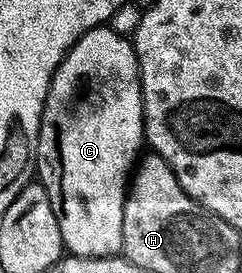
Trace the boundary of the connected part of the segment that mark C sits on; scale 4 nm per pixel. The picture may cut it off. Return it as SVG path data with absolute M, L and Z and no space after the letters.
M101 25L92 31L86 32L72 48L69 49L64 60L52 75L52 84L44 102L44 116L40 118L40 136L36 142L35 174L38 182L44 186L50 197L50 205L54 205L54 213L58 217L58 229L62 233L65 248L73 255L82 257L113 257L119 256L122 251L122 217L124 216L124 201L130 182L130 176L141 158L146 140L144 138L144 102L140 92L140 67L136 64L136 49L131 42L128 43L116 31L111 31L111 26Z

